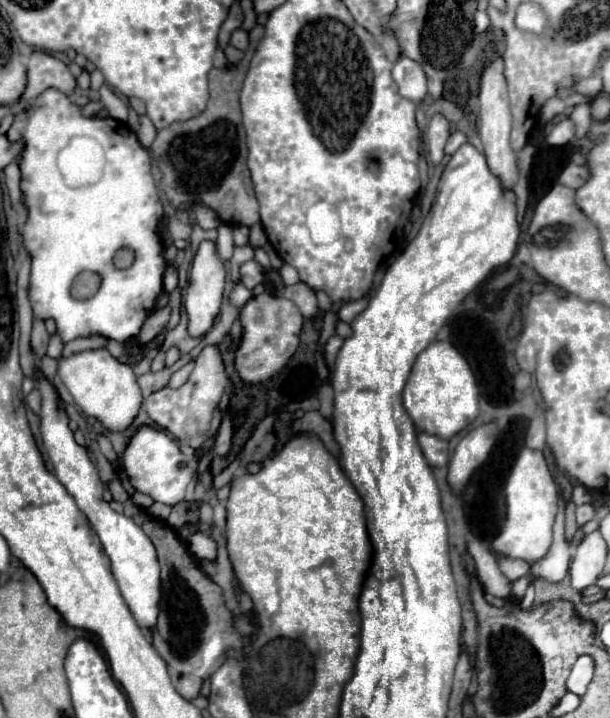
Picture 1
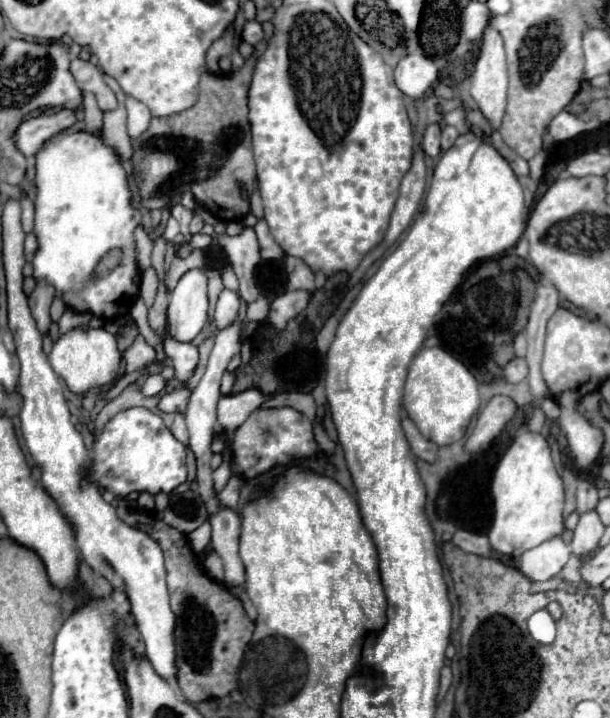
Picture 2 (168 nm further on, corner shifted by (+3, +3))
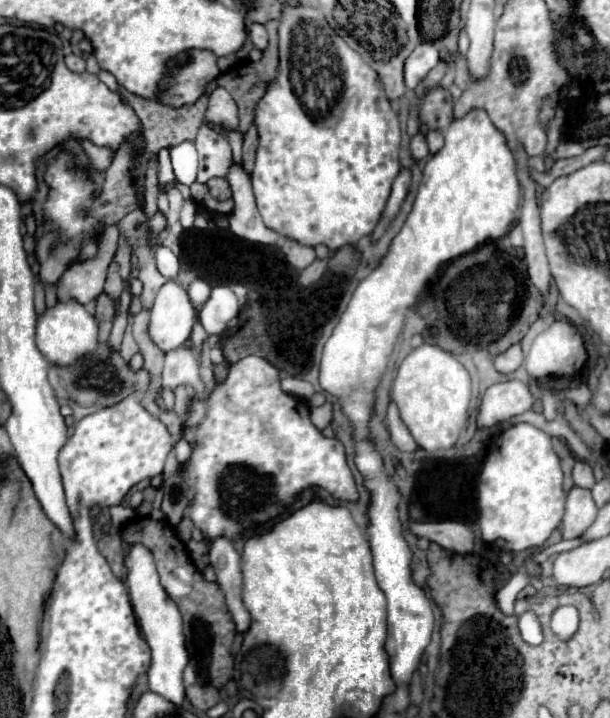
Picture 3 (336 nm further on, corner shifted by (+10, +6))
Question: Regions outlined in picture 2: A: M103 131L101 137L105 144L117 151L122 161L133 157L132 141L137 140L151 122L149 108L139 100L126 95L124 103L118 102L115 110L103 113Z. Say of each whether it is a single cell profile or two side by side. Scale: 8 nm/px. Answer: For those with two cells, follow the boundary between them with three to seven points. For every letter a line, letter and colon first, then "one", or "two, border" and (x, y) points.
A: two, border (124, 103), (127, 114), (126, 130), (132, 140)

